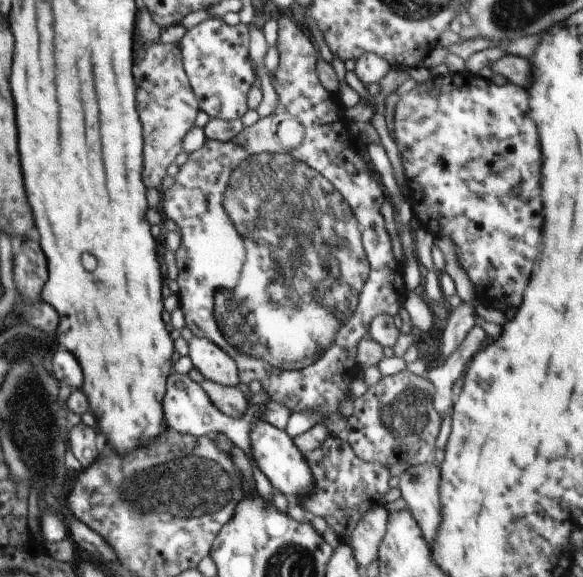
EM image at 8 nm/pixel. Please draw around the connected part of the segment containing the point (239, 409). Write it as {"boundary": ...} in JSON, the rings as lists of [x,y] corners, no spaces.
{"boundary":[[[204,380],[201,387],[209,396],[211,403],[227,417],[237,419],[245,414],[250,414],[249,394],[244,387],[222,386],[211,380]]]}

